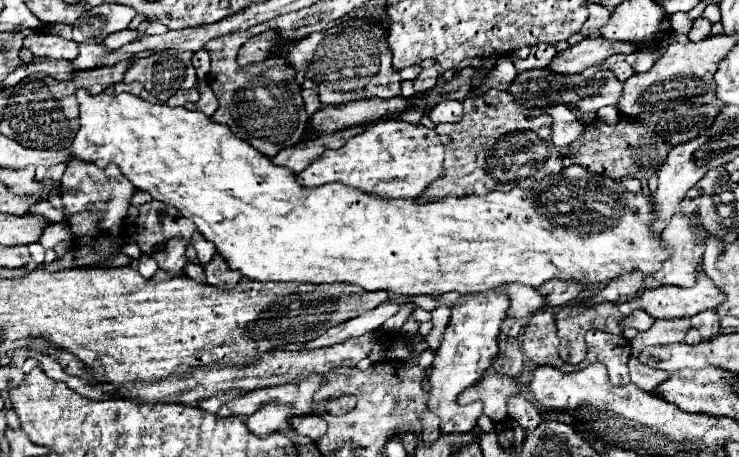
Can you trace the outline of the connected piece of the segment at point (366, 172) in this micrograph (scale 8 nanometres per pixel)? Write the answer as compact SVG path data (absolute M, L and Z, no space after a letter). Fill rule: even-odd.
M380 121L366 129L366 133L346 141L342 149L326 151L298 175L298 181L304 187L320 187L340 181L344 185L382 197L414 199L436 179L444 177L442 163L444 147L434 129L424 125L410 125L404 121Z

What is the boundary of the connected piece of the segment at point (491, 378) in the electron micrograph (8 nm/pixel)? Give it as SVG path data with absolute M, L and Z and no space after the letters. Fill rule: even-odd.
M492 371L478 385L474 385L474 389L466 389L460 401L462 403L482 401L484 415L488 415L492 421L504 421L508 417L508 411L506 411L508 399L518 393L520 393L520 385L516 383L516 379Z

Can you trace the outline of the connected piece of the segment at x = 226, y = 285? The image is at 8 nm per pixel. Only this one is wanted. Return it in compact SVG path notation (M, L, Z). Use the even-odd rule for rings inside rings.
M216 255L206 267L204 267L204 273L206 273L206 279L210 285L214 287L222 287L222 289L234 289L236 283L242 279L242 275L238 271L232 271L228 269L226 261Z

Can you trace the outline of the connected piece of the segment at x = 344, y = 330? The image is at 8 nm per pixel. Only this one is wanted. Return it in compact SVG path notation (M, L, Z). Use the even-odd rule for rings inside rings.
M386 301L382 305L378 305L376 309L372 311L366 311L364 315L358 315L342 325L336 325L334 329L328 329L324 335L316 337L314 341L308 341L304 345L306 351L314 351L314 349L320 349L320 347L330 347L330 345L336 345L338 341L346 341L350 337L358 337L362 333L370 333L374 329L378 329L386 319L390 319L392 315L398 313L402 305L394 303L394 301Z

